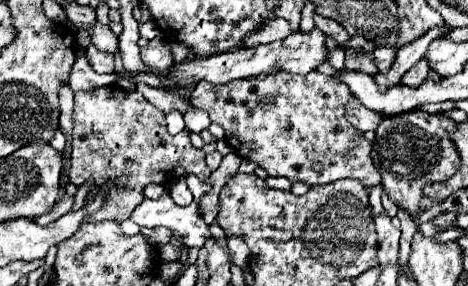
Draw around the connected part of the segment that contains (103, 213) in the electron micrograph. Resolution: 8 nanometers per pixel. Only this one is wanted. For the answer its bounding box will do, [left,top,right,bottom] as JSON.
[70,85,210,223]

